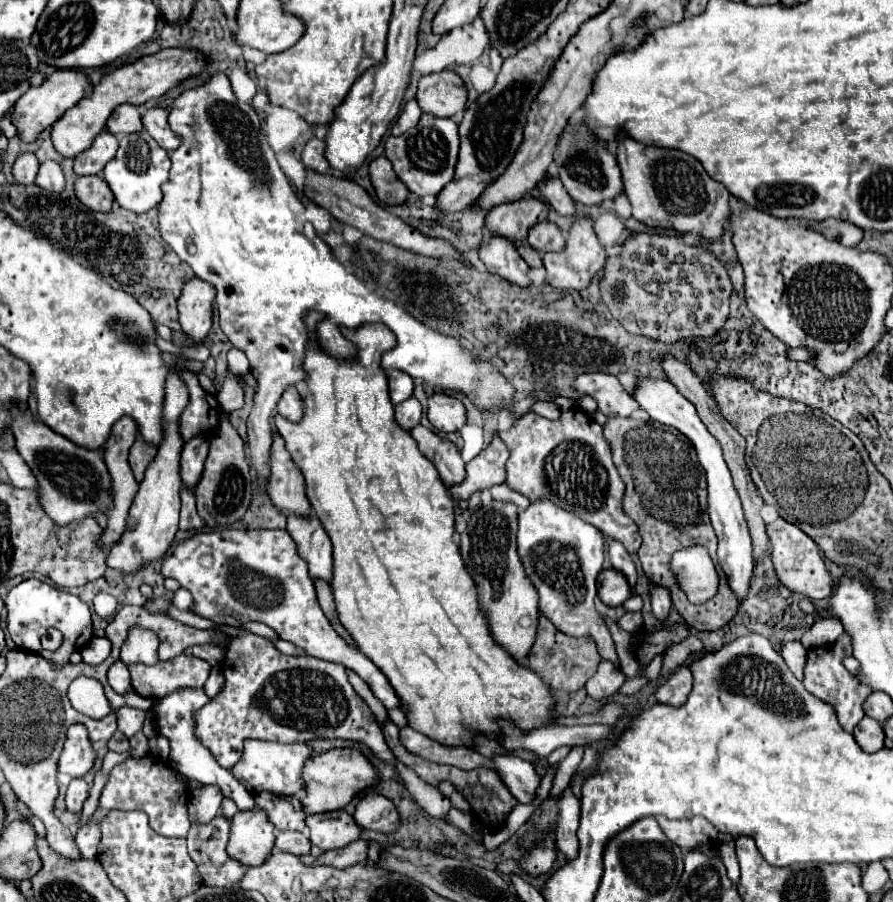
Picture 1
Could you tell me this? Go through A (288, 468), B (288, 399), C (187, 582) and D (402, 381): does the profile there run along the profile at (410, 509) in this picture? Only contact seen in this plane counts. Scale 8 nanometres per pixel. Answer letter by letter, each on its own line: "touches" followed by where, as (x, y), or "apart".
A: touches (299, 469)
B: touches (290, 420)
C: touches (379, 670)
D: touches (388, 389)

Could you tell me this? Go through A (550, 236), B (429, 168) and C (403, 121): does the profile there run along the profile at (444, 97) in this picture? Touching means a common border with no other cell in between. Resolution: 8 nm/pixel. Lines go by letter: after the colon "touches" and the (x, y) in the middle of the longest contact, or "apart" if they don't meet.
A: apart
B: touches (436, 116)
C: touches (418, 105)

